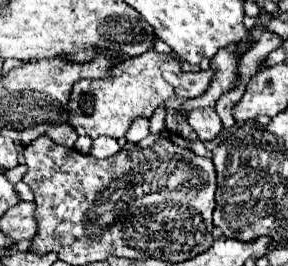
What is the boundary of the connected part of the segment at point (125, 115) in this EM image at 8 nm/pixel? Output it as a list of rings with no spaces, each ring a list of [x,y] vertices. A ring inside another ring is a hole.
[[[151,50],[139,58],[131,58],[115,66],[105,78],[77,82],[69,98],[69,120],[67,122],[77,130],[77,134],[87,134],[91,138],[125,136],[133,120],[151,118],[153,112],[159,106],[163,106],[167,98],[173,96],[173,86],[163,80],[165,70],[173,70],[173,74],[183,72],[179,62],[173,56]]]

